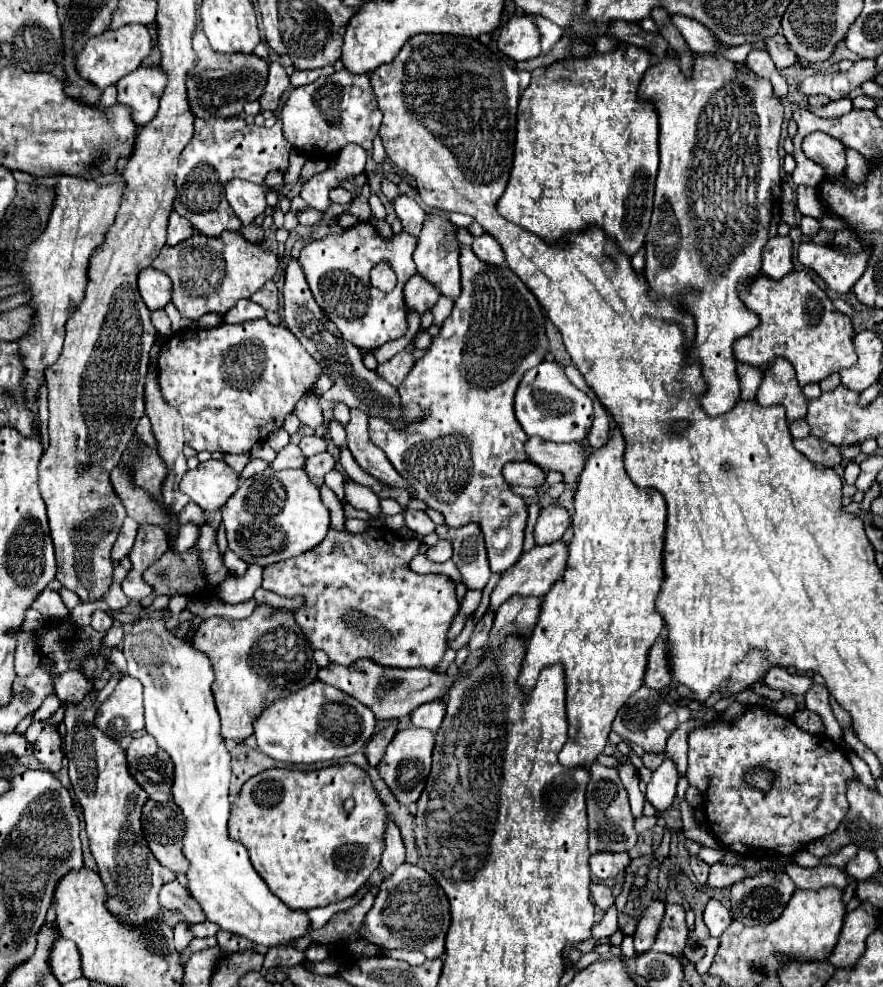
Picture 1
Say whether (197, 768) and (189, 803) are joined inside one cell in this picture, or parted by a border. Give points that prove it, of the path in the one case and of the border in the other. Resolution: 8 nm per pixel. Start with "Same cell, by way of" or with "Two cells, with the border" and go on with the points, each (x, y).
Same cell, by way of (197, 787)

